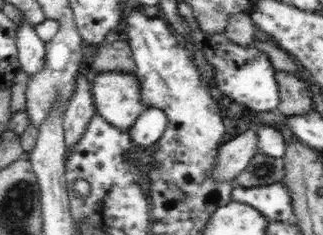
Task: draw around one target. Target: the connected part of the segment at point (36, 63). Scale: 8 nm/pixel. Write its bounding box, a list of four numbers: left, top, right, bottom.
[16,19,46,77]

